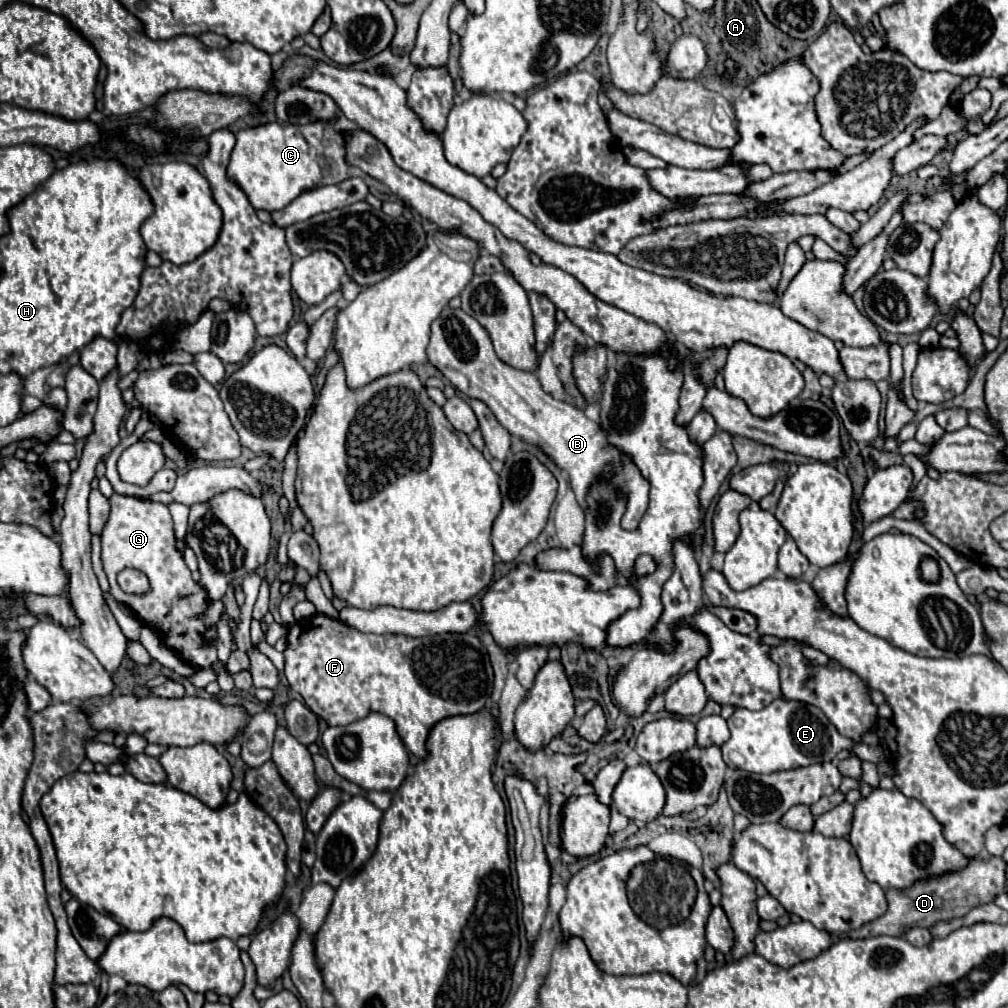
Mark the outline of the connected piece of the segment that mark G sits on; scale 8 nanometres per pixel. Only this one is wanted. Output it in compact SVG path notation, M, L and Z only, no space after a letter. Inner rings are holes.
M113 493L111 499L111 515L101 531L101 559L105 573L111 583L111 595L125 603L145 625L153 627L161 641L185 663L191 663L199 669L209 669L217 659L215 637L217 629L207 629L203 621L197 617L207 605L205 589L191 579L191 571L183 561L183 555L175 547L173 521L169 507L163 503L155 503L149 499L127 497ZM123 569L141 569L149 579L149 591L143 595L131 595L119 589L117 573ZM203 641L209 645L203 647Z

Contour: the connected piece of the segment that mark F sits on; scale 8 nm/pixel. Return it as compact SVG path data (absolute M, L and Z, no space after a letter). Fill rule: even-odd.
M315 613L309 619L295 621L287 631L285 677L293 691L303 697L303 703L313 713L327 721L327 725L349 725L367 713L377 711L393 719L407 751L417 759L427 757L425 741L431 727L451 715L469 715L487 705L493 689L493 669L489 655L481 645L477 633L439 633L431 637L405 635L373 635L361 633L339 619Z

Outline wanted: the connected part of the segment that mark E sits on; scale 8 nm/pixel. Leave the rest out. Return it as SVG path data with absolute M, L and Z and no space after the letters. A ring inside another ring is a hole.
M777 699L761 711L735 709L727 723L731 731L727 747L739 751L745 757L743 769L751 773L775 773L813 765L813 761L833 761L843 749L853 749L853 753L863 761L881 761L879 747L849 741L849 737L837 733L835 725L821 713L821 709L801 701Z

